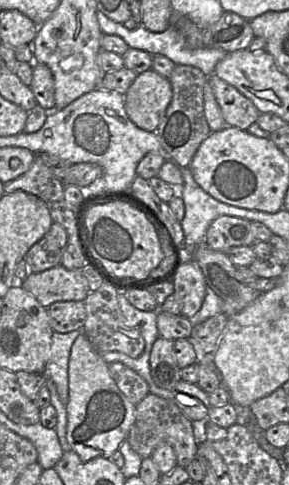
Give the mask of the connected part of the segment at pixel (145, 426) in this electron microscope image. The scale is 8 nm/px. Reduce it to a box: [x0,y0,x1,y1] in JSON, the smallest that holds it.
[125,393,198,468]

